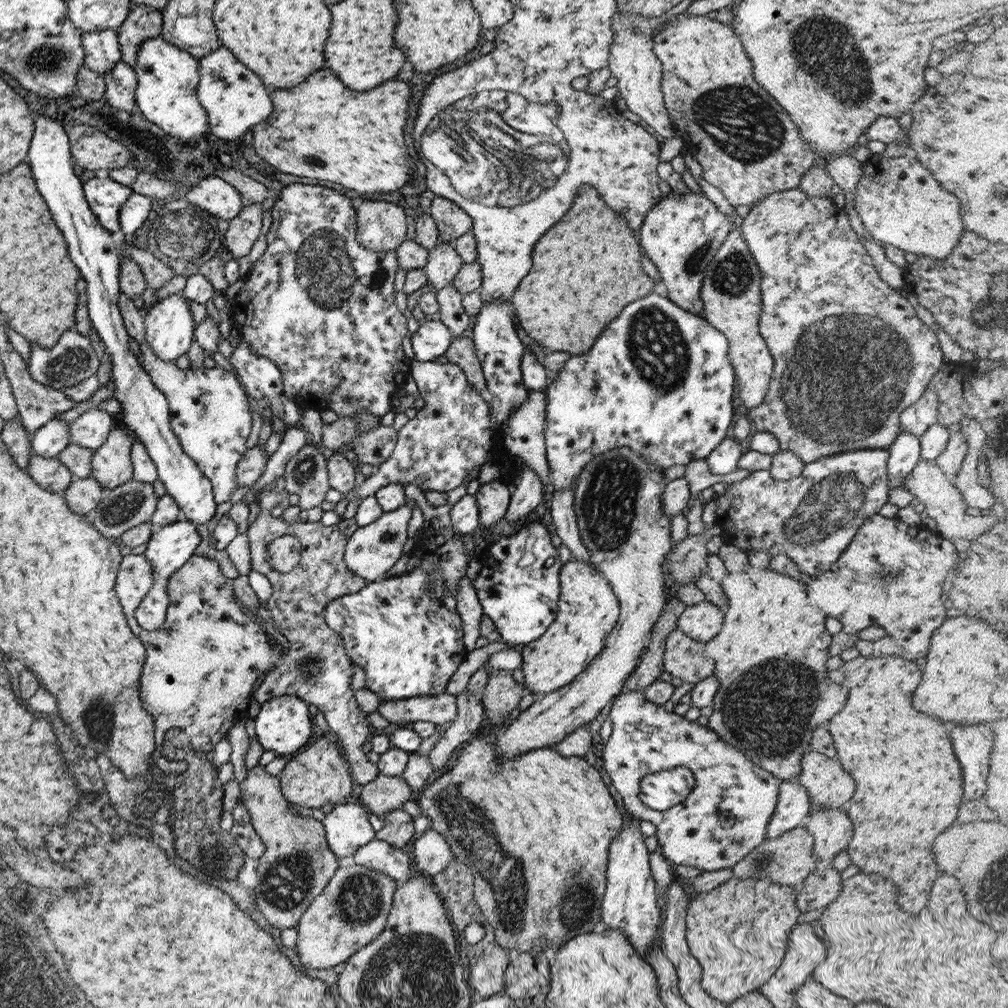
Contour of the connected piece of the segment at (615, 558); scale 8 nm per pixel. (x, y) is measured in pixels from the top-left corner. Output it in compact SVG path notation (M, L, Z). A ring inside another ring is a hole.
M619 447L606 450L591 459L577 475L573 486L574 515L581 544L589 553L590 562L610 584L615 598L619 601L617 624L606 636L603 648L599 654L580 672L571 683L565 684L559 690L538 696L517 718L507 726L505 732L496 739L498 761L511 760L518 754L533 751L541 747L551 747L563 740L570 732L580 726L587 725L605 704L609 704L614 696L625 687L626 678L637 666L640 656L644 653L650 641L650 634L659 618L665 602L663 592L663 561L671 549L669 537L670 518L664 515L660 507L660 496L667 480L663 479L663 471L652 467L644 456L637 455L630 448Z

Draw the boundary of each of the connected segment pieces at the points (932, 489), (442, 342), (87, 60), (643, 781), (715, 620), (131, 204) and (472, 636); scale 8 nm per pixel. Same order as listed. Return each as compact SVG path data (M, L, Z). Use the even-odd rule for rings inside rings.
M919 458L915 466L902 480L902 488L909 491L919 502L919 508L925 510L929 518L935 521L934 530L943 539L965 538L973 540L975 535L988 526L985 516L973 517L965 513L966 505L961 493L954 487L950 478L945 476L934 460Z
M431 318L410 330L413 360L417 362L436 361L442 356L452 341L450 330L438 319Z
M114 29L82 31L80 41L84 52L82 62L91 72L103 75L109 72L115 63L121 61L119 43Z
M673 767L643 776L639 781L638 797L653 810L667 810L685 800L694 786L695 779L688 768Z
M701 601L685 607L676 622L676 628L694 641L706 643L721 630L723 618L718 606Z
M131 193L121 204L118 213L120 228L118 236L129 237L146 220L151 209L151 198L139 193Z
M466 576L457 582L457 594L454 595L454 599L456 612L461 620L462 641L466 650L471 651L475 648L475 640L480 636L478 628L483 614L472 582L469 582Z

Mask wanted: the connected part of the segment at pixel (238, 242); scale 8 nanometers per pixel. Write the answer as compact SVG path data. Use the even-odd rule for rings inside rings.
M245 204L235 219L229 221L223 238L223 253L235 260L248 254L261 232L261 204Z

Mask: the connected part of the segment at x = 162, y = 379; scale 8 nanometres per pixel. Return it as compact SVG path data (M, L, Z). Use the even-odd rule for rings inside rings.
M121 292L118 295L117 306L128 336L135 340L137 346L139 346L139 356L136 357L139 366L147 373L154 387L166 398L170 429L176 436L181 450L191 457L199 472L209 479L215 504L227 502L231 498L233 490L237 487L235 478L236 464L246 451L245 440L247 440L247 435L251 428L249 407L253 405L252 401L237 380L237 376L231 371L224 370L222 367L205 368L201 366L198 369L190 367L181 369L174 362L155 358L155 354L149 350L144 337L144 313L139 311L133 305L131 299Z

